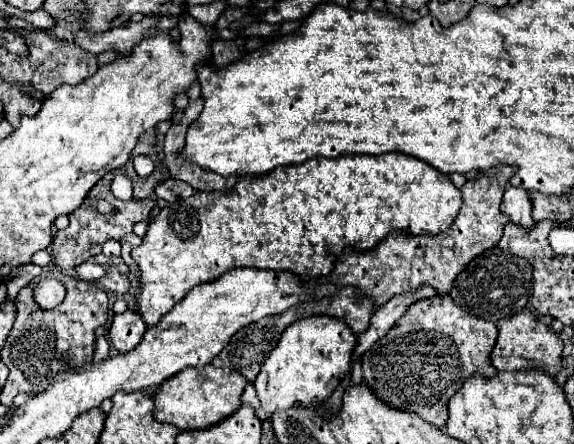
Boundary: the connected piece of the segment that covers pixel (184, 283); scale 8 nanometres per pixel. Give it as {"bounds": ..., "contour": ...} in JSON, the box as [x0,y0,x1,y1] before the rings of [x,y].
{"bounds":[132,154,462,326],"contour":[[[346,154],[346,156],[338,156],[338,158],[312,158],[304,164],[296,164],[296,166],[280,166],[264,176],[258,178],[240,178],[236,182],[234,188],[230,190],[220,190],[220,192],[194,192],[190,198],[182,200],[180,204],[168,204],[164,206],[158,216],[148,224],[148,232],[142,238],[142,244],[138,248],[132,250],[132,258],[136,260],[136,264],[142,270],[142,290],[138,292],[138,306],[140,306],[140,314],[144,318],[144,322],[148,326],[156,324],[166,312],[172,310],[174,304],[178,304],[196,284],[208,282],[208,280],[216,280],[218,276],[222,276],[224,272],[232,270],[232,268],[242,268],[242,266],[254,266],[254,268],[264,268],[264,270],[290,270],[302,278],[314,278],[314,276],[326,276],[332,266],[342,258],[342,252],[346,248],[356,248],[356,250],[368,250],[374,248],[380,240],[384,240],[392,230],[404,230],[404,232],[412,232],[412,234],[440,234],[444,232],[454,218],[458,216],[462,206],[462,194],[460,190],[450,182],[450,178],[442,172],[438,172],[436,168],[432,168],[430,164],[416,160],[412,156],[406,154],[378,154],[378,156],[368,156],[368,154]]]}

